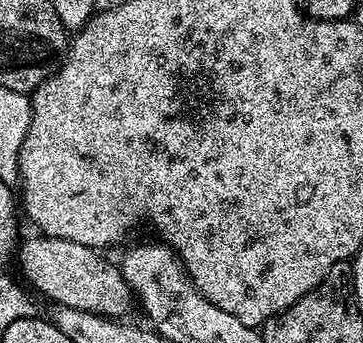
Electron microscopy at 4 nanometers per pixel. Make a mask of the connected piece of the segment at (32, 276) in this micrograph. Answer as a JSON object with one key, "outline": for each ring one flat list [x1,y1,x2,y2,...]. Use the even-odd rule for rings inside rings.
{"outline":[[37,236,21,243,16,251,16,263,22,269,22,274,26,277,27,287,35,286,46,298,51,298,51,303,68,308,80,308,93,314,101,314,103,318,113,318,115,320,126,316,132,303,132,291,128,283,124,280,121,269,114,266,106,258,101,258,99,251,93,246,76,244,76,240,60,240,59,238,47,238]]}

